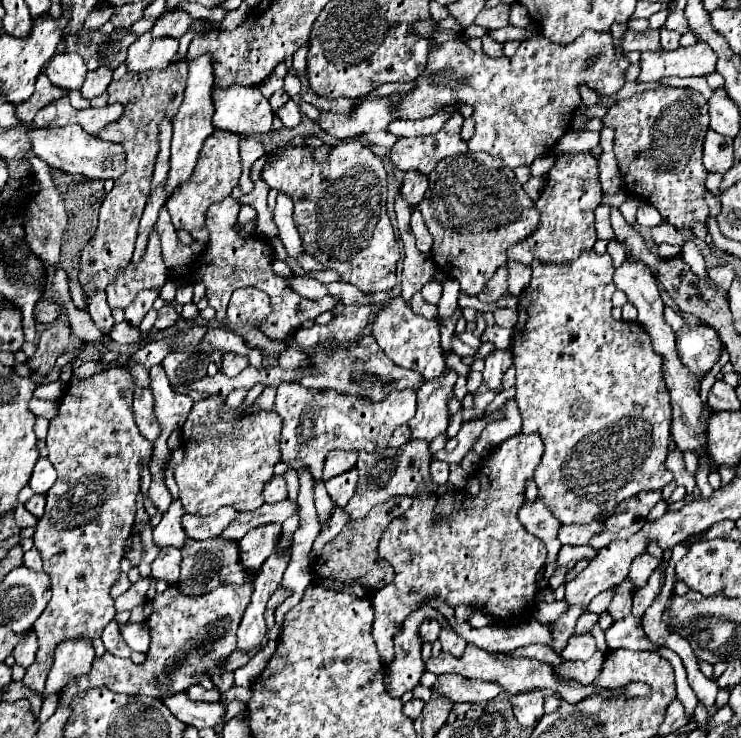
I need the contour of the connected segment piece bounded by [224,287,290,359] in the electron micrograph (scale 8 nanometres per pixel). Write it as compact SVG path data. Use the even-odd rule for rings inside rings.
M252 287L236 289L232 293L224 327L240 335L248 347L258 349L264 359L278 359L280 353L290 347L286 341L268 339L260 325L270 313L270 299Z

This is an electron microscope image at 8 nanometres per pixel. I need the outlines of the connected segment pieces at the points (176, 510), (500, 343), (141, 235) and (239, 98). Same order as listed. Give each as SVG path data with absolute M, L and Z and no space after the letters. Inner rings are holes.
M172 499L168 511L162 515L160 523L154 527L154 543L159 548L184 547L184 541L188 539L184 533L184 527L180 525L180 515L184 515L184 507L178 499Z
M486 325L486 329L484 329L484 333L482 333L480 339L494 343L494 347L500 349L500 351L510 351L512 329L502 329L498 325Z
M160 183L160 187L156 189L156 193L152 195L152 199L146 203L146 209L144 209L144 215L140 219L140 229L138 229L138 239L136 239L136 249L134 249L134 255L132 255L132 265L140 263L144 251L146 251L146 243L148 243L148 237L152 233L152 227L158 219L158 211L164 207L164 183Z
M232 85L228 89L212 89L212 99L214 99L214 105L216 105L216 113L212 117L212 125L216 129L232 131L232 133L238 133L238 135L272 135L274 133L274 129L272 129L272 119L274 119L272 109L282 107L290 97L282 89L282 91L274 93L268 99L270 101L268 103L258 87ZM270 105L272 105L272 109L270 109Z

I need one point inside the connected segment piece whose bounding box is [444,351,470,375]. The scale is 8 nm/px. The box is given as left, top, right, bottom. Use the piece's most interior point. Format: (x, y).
(453, 361)

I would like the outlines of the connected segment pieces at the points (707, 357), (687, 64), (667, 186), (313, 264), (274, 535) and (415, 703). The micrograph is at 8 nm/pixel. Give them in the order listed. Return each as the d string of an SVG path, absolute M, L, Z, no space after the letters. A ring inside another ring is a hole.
M686 325L676 331L676 351L690 375L700 377L718 361L720 339L708 325Z
M694 43L674 51L644 51L640 55L638 83L660 81L666 77L692 77L712 73L716 55L706 43Z
M680 87L642 91L612 105L602 117L602 127L614 129L614 153L628 191L652 199L668 223L678 229L690 227L698 239L704 239L708 205L704 203L702 141L708 131L708 101L698 91Z
M304 253L304 255L298 255L296 257L296 263L304 269L304 271L324 271L326 267L324 267L318 260L316 260L308 253Z
M260 525L246 533L240 539L240 559L248 571L258 571L260 565L268 559L268 553L274 551L282 525Z
M412 699L412 701L408 701L404 705L404 715L414 721L414 719L418 719L422 715L422 707L424 707L424 701L422 699Z

